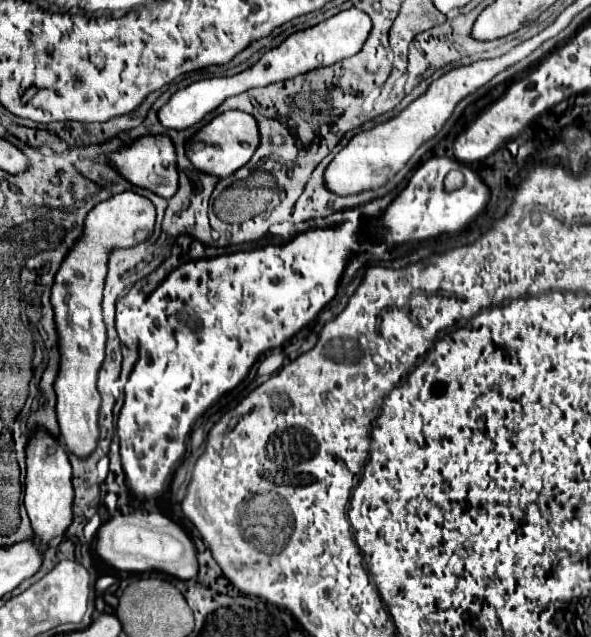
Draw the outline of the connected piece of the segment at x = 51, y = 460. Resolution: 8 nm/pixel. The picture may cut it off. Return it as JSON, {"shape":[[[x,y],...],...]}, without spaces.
{"shape":[[[35,433],[27,447],[27,483],[25,483],[25,509],[31,519],[33,533],[43,545],[63,537],[73,521],[73,487],[71,487],[71,465],[67,451],[61,441],[47,437],[47,433]]]}

